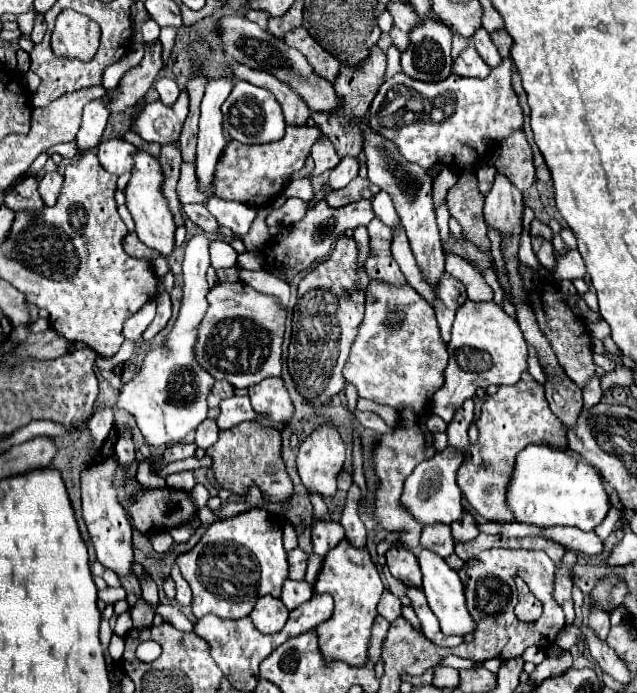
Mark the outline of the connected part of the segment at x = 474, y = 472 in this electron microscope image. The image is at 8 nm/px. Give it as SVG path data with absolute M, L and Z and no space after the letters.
M529 373L515 385L499 385L499 391L489 395L483 403L475 425L479 429L479 439L467 449L465 461L457 471L459 489L485 521L513 523L515 515L511 515L511 507L507 507L507 487L511 483L517 453L531 443L547 445L553 451L567 451L567 431L551 413L543 387Z

